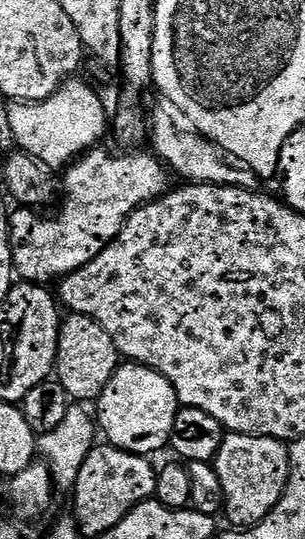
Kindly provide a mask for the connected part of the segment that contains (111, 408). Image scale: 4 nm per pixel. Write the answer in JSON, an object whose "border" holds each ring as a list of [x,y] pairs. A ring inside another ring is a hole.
{"border":[[[127,361],[119,365],[118,371],[96,400],[98,414],[96,422],[106,433],[109,445],[133,454],[154,456],[157,450],[166,450],[170,445],[172,430],[180,403],[172,384],[160,372],[138,363]]]}

